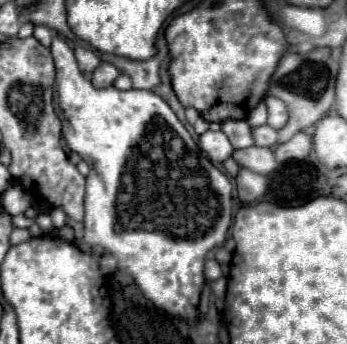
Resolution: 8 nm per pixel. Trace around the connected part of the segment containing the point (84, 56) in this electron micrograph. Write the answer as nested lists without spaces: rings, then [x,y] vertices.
[[[77,46],[75,48],[75,58],[77,58],[77,64],[81,68],[81,72],[85,72],[85,76],[89,76],[97,66],[99,66],[99,56],[89,50],[89,48],[83,48],[83,46]]]

